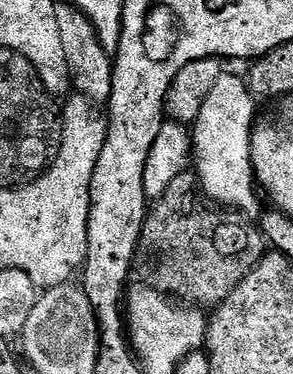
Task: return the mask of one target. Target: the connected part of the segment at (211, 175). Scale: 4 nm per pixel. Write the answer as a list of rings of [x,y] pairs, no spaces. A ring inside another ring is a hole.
[[[225,72],[213,84],[213,92],[209,92],[209,100],[205,100],[205,108],[201,108],[201,116],[197,116],[190,131],[193,170],[203,193],[212,203],[244,216],[251,216],[257,210],[257,183],[251,167],[251,127],[257,118],[254,104],[246,81],[240,75],[238,78]]]

